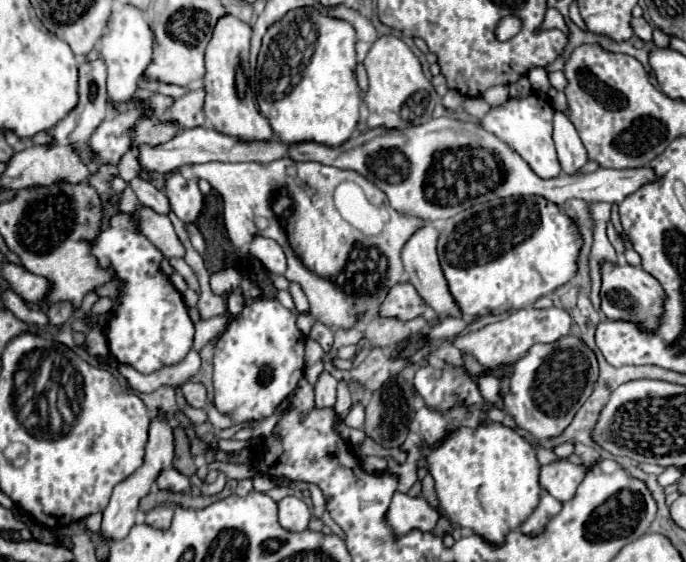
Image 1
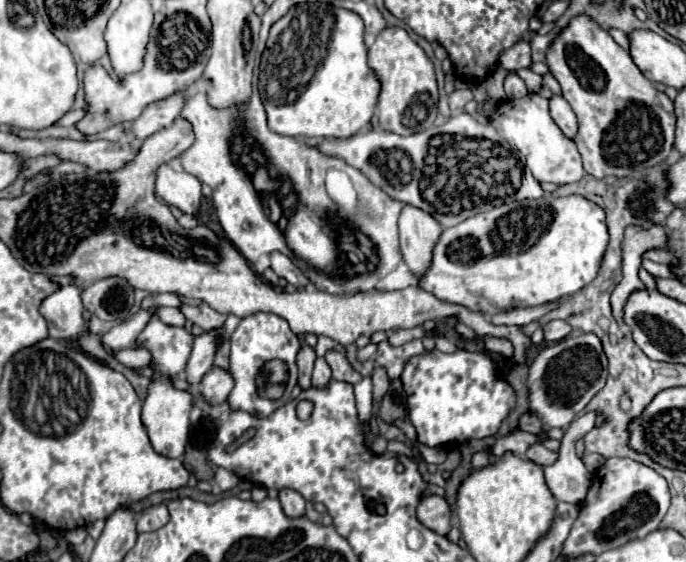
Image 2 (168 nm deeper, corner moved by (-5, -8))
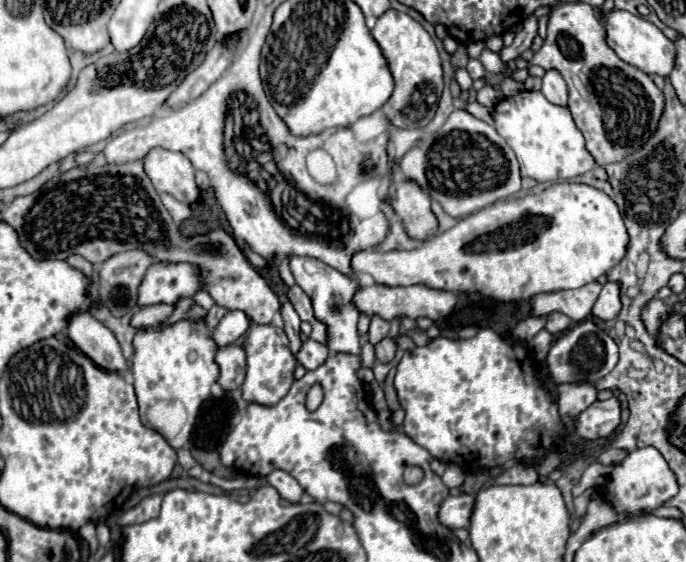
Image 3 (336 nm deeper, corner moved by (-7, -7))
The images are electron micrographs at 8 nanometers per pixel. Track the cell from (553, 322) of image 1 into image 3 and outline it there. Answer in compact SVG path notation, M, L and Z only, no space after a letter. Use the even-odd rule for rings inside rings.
M552 312L548 314L548 322L546 322L546 330L550 334L560 334L560 332L566 332L570 328L572 320L560 312Z

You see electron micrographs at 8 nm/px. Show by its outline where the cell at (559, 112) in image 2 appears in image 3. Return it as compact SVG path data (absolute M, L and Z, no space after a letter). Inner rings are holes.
M548 70L542 78L542 94L556 106L568 106L568 88L556 70Z

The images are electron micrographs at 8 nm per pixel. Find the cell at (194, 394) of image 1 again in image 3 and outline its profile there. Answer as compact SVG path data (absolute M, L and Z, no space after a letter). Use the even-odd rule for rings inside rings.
M226 346L220 348L216 352L216 364L220 368L220 376L218 376L218 384L230 392L242 386L244 382L244 374L246 374L246 354L242 350L242 346Z

